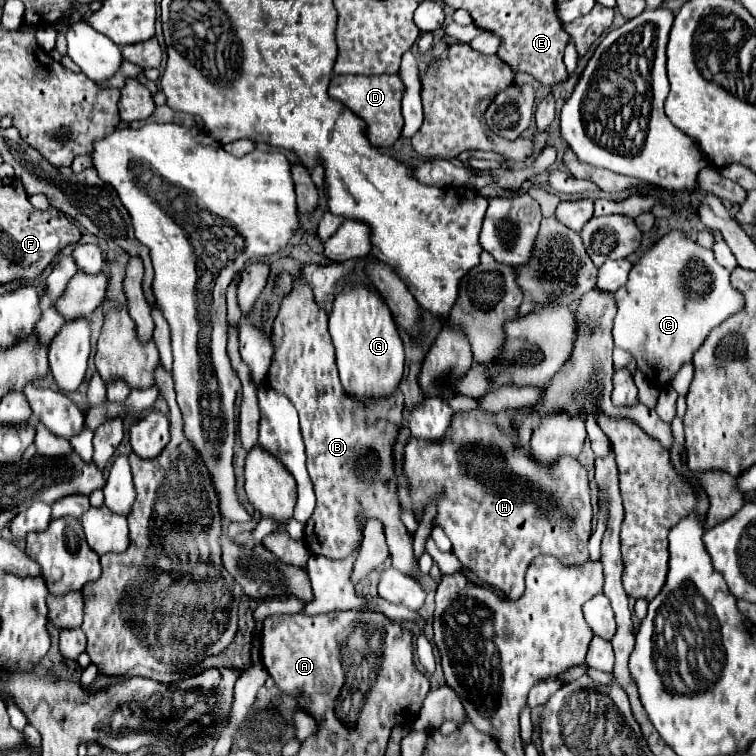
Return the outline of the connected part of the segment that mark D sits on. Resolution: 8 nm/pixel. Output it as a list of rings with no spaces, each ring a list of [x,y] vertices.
[[[335,75],[329,85],[329,95],[347,105],[355,115],[367,123],[367,137],[379,149],[393,147],[401,137],[401,79],[399,75]]]

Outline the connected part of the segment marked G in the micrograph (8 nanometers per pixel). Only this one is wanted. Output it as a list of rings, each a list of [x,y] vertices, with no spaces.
[[[347,287],[333,299],[329,313],[329,333],[333,339],[341,385],[357,399],[389,397],[397,391],[405,367],[405,349],[385,301],[367,287]]]

